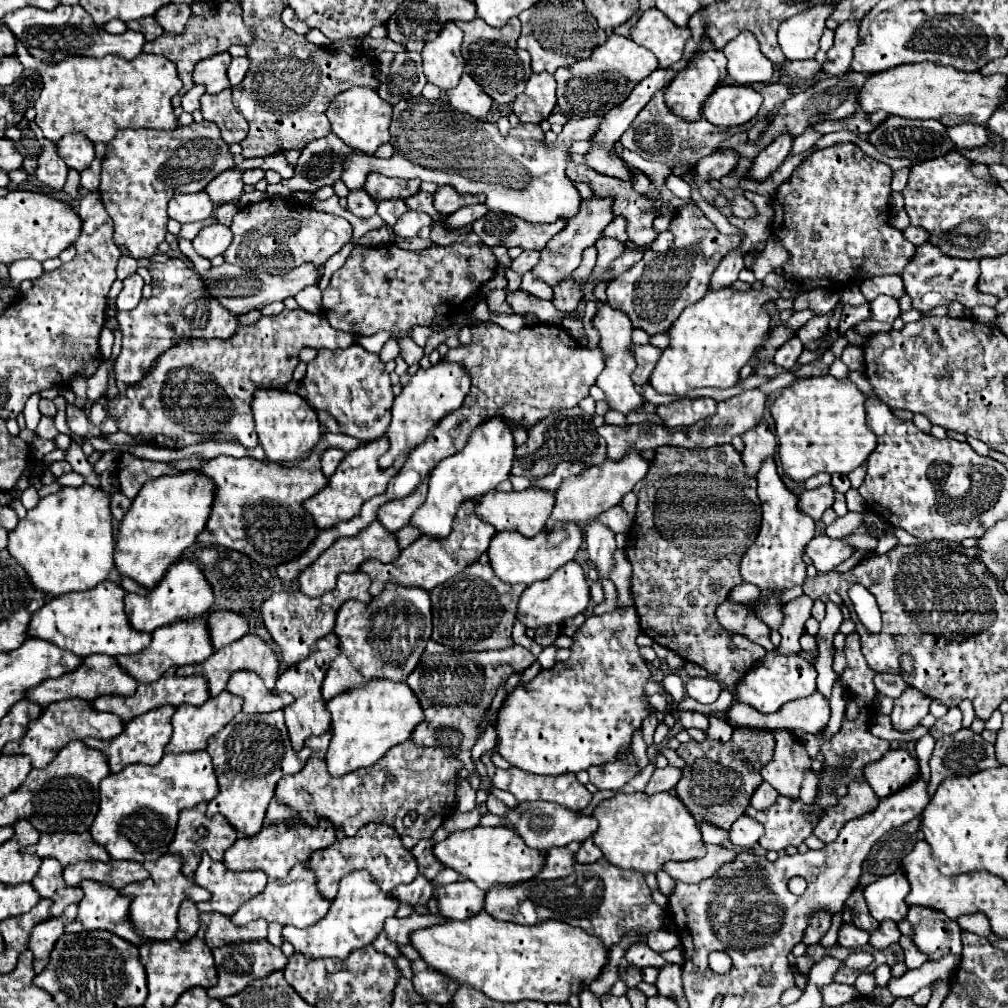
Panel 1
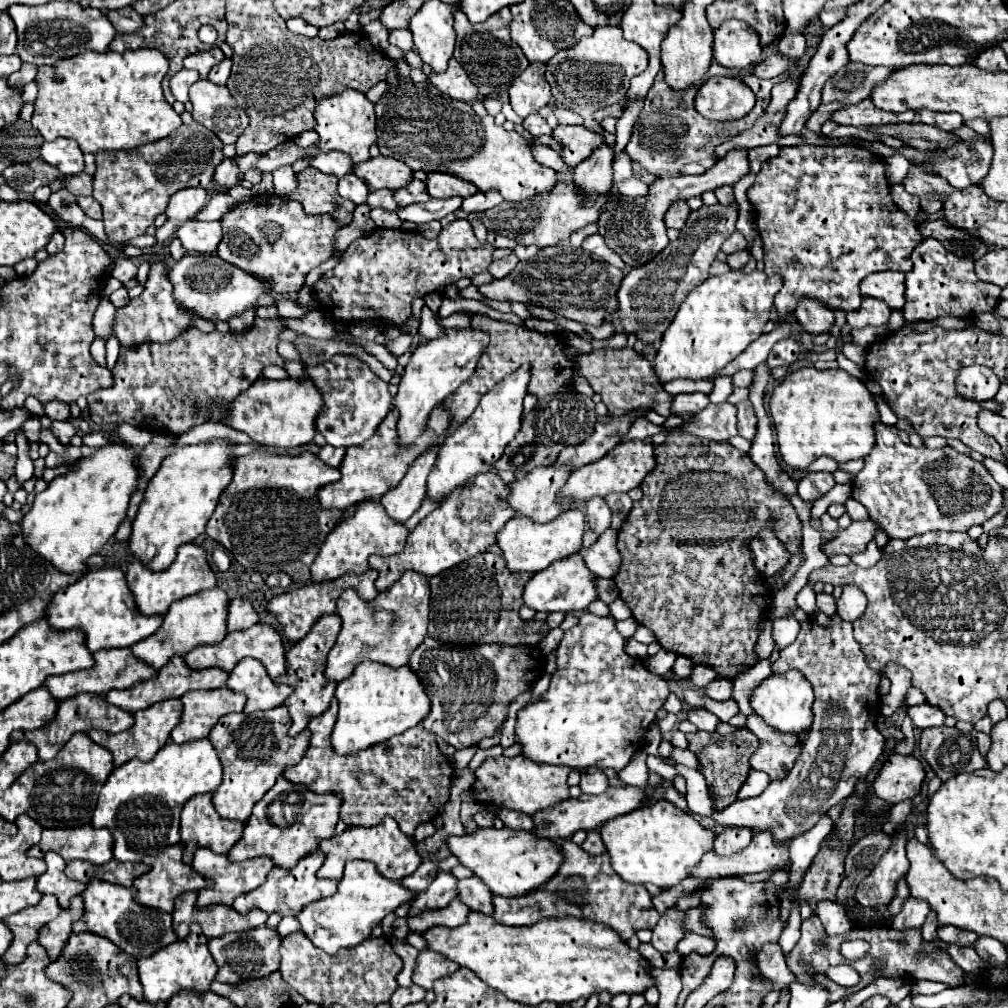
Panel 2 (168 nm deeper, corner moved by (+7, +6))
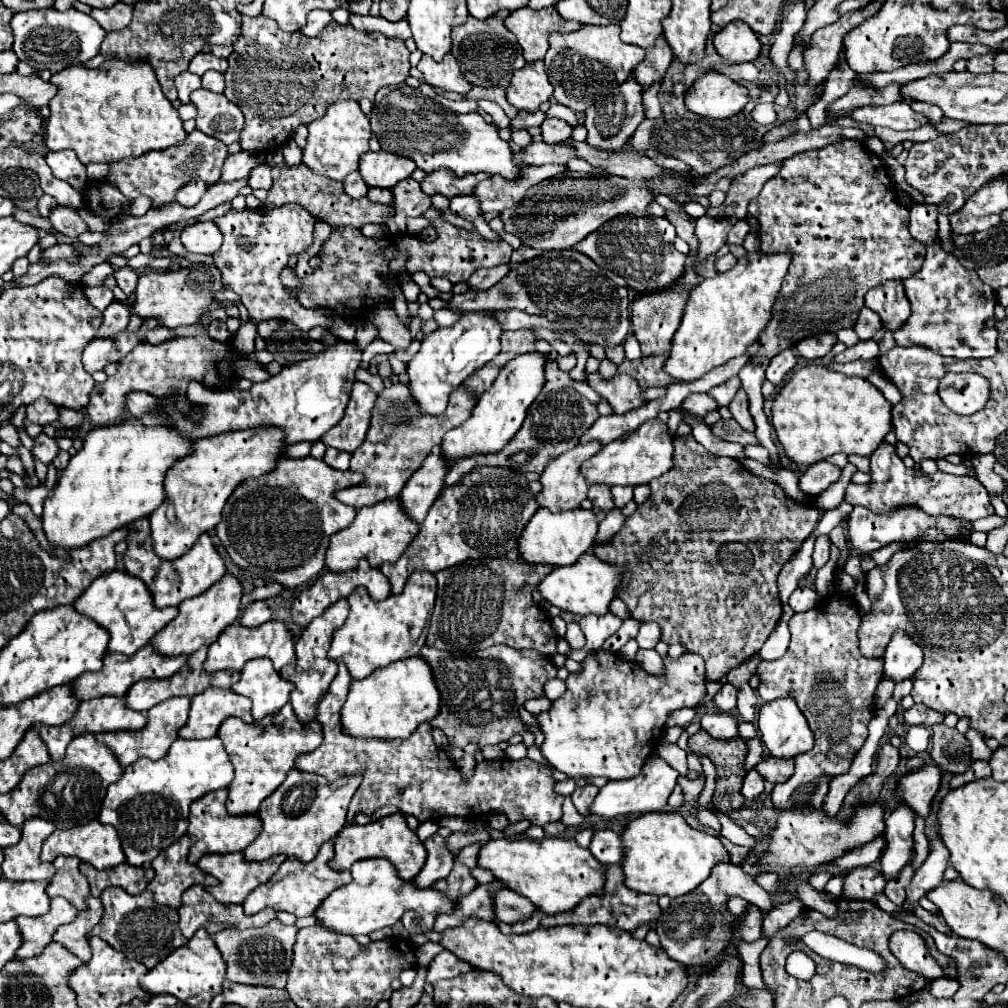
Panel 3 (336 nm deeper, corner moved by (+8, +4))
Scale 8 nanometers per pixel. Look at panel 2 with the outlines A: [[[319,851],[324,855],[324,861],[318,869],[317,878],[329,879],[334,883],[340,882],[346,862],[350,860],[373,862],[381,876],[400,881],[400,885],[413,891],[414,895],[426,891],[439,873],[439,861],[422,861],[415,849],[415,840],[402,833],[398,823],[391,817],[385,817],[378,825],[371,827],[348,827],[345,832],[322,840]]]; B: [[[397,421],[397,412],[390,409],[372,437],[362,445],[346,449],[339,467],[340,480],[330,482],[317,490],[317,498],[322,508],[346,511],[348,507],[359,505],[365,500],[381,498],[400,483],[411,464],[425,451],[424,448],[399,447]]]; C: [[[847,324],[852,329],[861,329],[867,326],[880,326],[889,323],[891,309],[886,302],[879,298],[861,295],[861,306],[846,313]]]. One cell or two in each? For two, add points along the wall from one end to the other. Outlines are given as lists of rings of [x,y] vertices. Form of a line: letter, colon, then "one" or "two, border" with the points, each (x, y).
A: two, border (423, 861), (411, 873), (400, 880)
B: one
C: one

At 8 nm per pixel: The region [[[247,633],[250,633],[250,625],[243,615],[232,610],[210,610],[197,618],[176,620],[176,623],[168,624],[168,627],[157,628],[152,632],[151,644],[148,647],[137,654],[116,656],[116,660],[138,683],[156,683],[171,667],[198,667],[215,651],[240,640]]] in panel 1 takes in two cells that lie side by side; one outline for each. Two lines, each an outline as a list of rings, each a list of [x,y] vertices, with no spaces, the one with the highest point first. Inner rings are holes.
[[[210,610],[208,620],[210,640],[215,650],[220,650],[250,633],[248,620],[232,610]]]
[[[205,612],[197,618],[176,620],[176,623],[168,624],[168,627],[157,628],[152,632],[151,644],[148,647],[137,654],[116,656],[117,663],[129,676],[142,684],[156,683],[157,679],[161,679],[171,667],[198,667],[216,651],[210,640],[209,618],[210,613]]]

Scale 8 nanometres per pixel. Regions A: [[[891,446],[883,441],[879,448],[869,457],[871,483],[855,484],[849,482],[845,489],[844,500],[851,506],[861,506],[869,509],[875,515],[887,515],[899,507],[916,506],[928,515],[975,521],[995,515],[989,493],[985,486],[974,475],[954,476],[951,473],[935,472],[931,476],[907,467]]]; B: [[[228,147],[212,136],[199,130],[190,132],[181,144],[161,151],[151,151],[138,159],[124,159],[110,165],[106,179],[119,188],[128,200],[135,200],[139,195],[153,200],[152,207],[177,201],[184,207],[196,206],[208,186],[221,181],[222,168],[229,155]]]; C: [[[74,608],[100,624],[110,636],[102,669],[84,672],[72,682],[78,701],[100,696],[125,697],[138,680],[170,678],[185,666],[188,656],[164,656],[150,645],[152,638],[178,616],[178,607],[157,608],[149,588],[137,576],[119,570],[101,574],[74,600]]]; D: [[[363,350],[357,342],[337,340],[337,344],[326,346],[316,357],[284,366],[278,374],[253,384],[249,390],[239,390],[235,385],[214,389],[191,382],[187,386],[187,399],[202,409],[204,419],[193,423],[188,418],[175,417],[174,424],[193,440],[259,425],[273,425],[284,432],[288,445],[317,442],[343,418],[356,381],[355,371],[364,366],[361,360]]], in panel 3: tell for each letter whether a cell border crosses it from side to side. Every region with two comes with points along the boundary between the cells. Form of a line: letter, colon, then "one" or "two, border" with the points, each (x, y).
A: one
B: two, border (208, 185), (200, 178), (191, 179), (175, 194), (176, 200)
C: two, border (149, 643), (147, 642), (132, 654), (108, 653)
D: one

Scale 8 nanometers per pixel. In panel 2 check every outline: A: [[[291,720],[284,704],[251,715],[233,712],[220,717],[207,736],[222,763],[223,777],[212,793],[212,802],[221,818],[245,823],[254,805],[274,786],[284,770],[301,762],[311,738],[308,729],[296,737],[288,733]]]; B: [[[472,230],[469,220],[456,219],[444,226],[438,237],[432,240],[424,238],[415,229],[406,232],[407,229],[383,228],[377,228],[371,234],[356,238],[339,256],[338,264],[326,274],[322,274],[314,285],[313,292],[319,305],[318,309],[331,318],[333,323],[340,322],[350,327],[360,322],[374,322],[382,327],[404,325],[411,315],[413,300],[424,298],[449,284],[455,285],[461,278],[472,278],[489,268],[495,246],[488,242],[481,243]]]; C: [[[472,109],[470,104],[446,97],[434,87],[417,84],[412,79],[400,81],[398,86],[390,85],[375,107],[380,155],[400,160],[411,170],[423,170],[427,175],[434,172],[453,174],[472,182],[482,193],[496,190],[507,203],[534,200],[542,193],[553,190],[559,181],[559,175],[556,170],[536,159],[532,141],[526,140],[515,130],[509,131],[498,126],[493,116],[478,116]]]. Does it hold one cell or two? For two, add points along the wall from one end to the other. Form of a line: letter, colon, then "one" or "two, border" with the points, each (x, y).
A: one
B: one
C: one

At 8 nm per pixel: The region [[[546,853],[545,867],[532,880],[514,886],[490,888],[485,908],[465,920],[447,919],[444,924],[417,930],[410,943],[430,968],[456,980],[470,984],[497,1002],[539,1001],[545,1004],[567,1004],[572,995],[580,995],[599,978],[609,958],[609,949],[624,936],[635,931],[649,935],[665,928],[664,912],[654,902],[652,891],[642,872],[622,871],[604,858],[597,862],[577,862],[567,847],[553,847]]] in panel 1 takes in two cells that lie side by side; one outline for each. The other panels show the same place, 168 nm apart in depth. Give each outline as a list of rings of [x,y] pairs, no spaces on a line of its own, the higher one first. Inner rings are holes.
[[[553,847],[546,853],[545,867],[532,880],[514,886],[490,888],[484,912],[505,923],[536,926],[546,920],[559,920],[601,938],[607,949],[635,931],[649,935],[665,928],[664,912],[654,902],[642,872],[622,871],[604,858],[597,862],[577,862],[567,847]]]
[[[484,911],[462,921],[447,919],[444,924],[417,930],[410,943],[430,968],[460,984],[473,985],[477,991],[503,1003],[537,1000],[545,1004],[567,1004],[572,995],[580,995],[584,987],[599,978],[609,958],[609,949],[601,938],[566,922],[546,920],[536,926],[526,926],[495,920]]]

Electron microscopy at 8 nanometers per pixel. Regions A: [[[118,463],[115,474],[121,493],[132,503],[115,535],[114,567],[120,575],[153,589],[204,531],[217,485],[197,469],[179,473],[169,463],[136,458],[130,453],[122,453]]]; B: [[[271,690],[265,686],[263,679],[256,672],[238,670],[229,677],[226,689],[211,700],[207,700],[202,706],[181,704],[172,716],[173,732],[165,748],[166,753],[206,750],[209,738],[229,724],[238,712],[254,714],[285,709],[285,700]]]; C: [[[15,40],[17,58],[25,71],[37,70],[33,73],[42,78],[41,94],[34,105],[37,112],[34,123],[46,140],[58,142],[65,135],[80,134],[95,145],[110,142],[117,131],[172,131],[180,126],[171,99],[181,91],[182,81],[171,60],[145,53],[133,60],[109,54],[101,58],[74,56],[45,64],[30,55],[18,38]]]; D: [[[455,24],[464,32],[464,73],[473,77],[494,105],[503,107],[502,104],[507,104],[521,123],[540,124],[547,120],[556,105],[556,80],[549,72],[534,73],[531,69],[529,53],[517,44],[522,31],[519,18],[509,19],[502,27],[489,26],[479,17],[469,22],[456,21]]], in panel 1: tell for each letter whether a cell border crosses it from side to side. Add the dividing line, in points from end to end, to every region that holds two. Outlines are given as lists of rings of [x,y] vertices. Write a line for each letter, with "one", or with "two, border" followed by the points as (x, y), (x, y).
A: two, border (178, 473), (164, 474), (149, 479), (140, 488), (132, 501)
B: two, border (226, 690), (238, 695), (243, 700), (241, 704), (242, 710)
C: one
D: two, border (533, 72), (528, 77), (524, 89), (512, 101), (510, 107)

